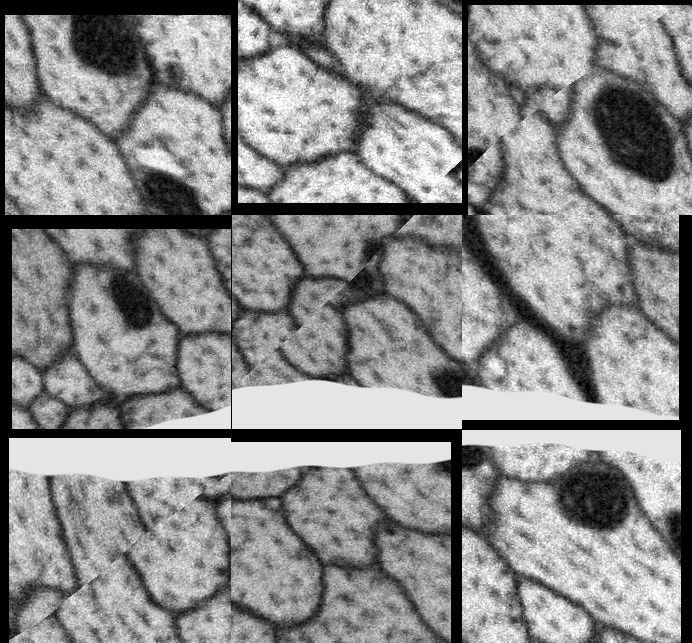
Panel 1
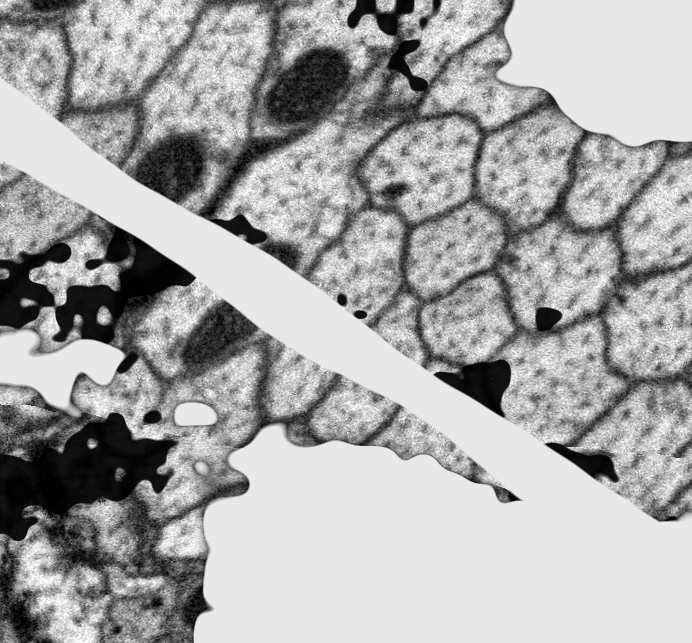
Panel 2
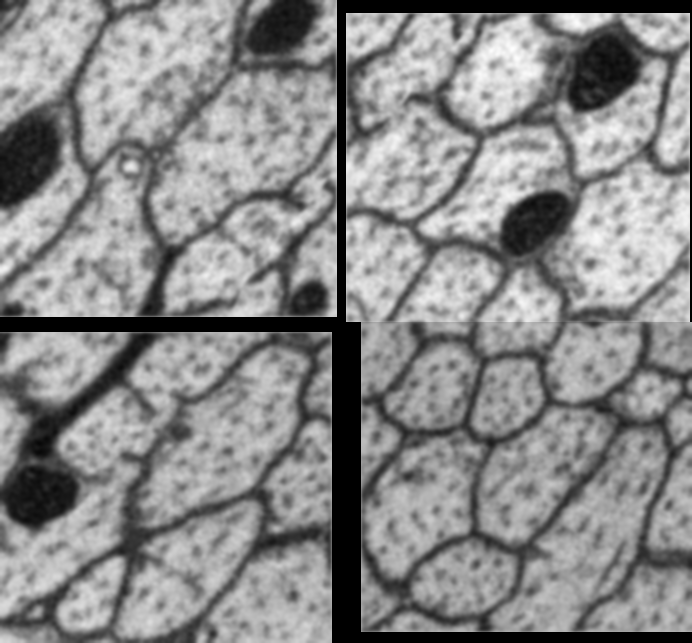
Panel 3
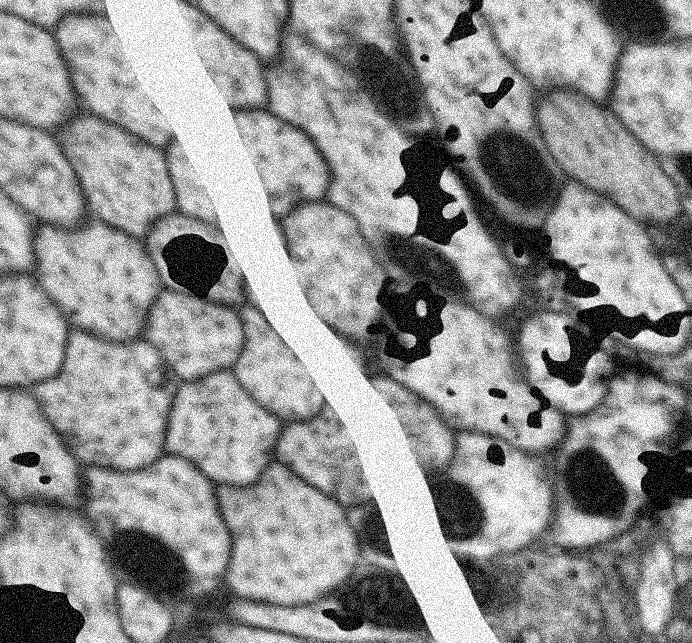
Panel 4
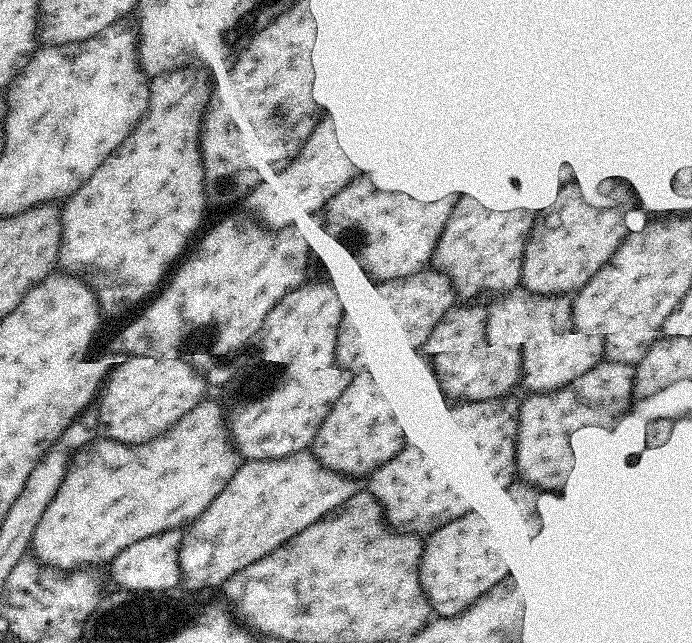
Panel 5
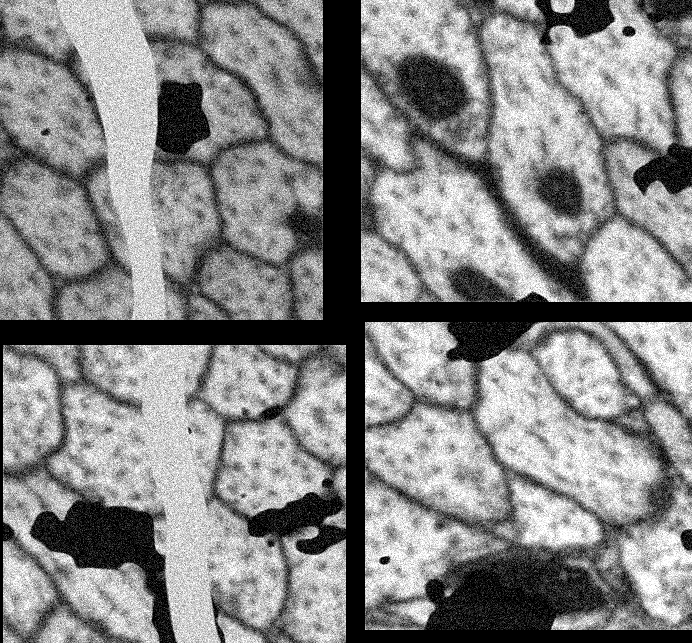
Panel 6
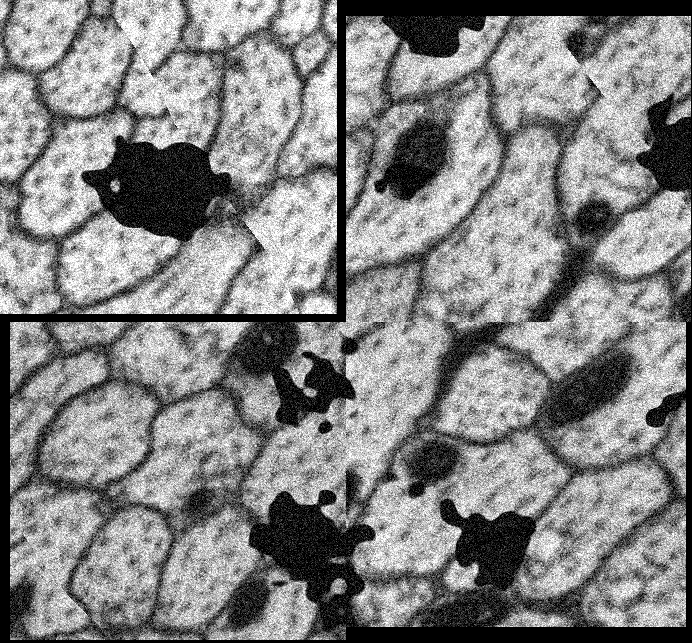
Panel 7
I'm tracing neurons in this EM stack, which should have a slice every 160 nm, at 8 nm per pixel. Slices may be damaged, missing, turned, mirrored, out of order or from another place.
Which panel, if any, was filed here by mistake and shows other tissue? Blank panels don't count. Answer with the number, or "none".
none

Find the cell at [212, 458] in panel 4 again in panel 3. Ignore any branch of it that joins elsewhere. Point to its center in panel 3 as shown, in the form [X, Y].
[425, 498]

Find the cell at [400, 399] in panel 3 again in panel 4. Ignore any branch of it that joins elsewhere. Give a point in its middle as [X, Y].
[195, 337]

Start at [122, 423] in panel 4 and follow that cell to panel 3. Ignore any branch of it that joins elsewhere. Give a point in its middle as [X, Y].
[525, 481]

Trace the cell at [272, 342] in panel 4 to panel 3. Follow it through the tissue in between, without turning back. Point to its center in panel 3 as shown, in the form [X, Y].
[303, 492]

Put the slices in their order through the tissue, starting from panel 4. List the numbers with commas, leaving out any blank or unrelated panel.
4, 2, 6, 5, 7, 1, 3

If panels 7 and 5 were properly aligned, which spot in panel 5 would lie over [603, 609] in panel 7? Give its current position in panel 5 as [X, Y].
[242, 623]

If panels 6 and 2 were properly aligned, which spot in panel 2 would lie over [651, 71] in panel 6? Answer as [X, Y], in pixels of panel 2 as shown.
[71, 58]

